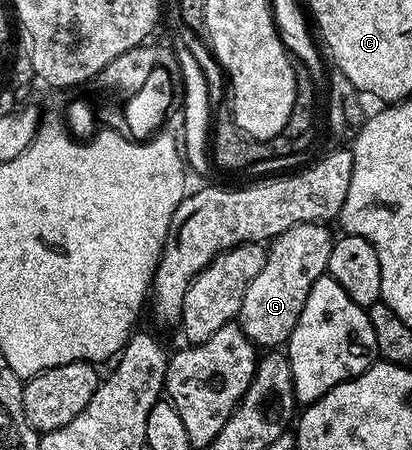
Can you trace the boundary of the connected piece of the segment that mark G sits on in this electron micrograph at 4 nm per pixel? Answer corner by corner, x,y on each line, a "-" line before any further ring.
323,222
299,223
267,244
266,265
262,265
258,277
246,285
238,316
241,329
257,348
276,349
287,344
294,325
300,323
302,305
306,305
310,289
328,269
334,235
324,227
327,226

